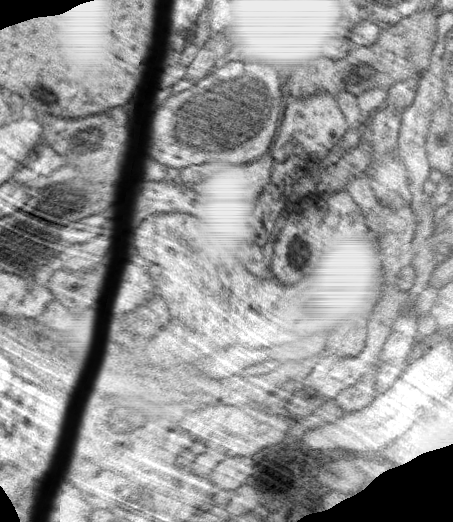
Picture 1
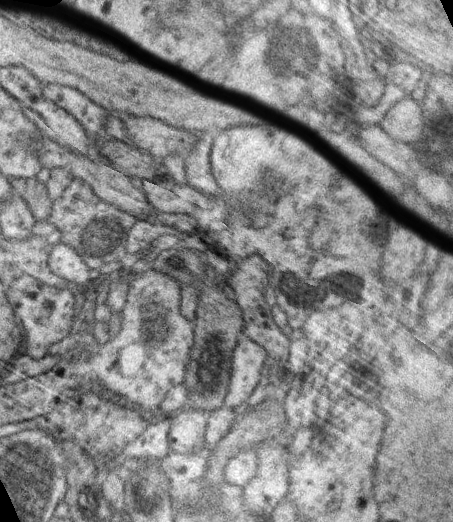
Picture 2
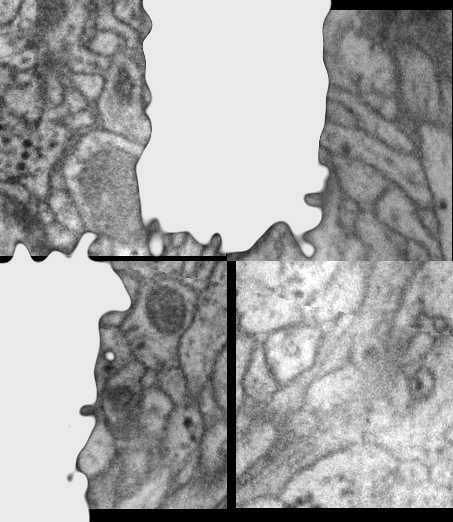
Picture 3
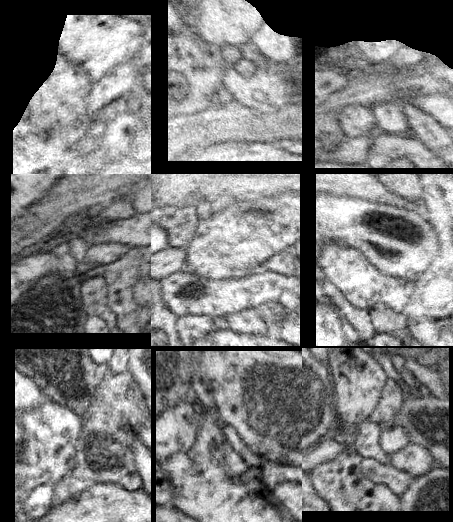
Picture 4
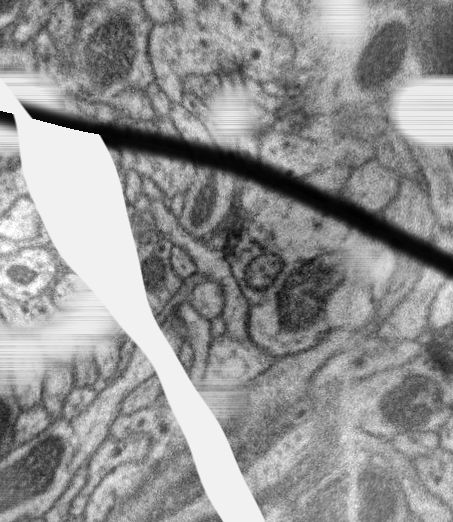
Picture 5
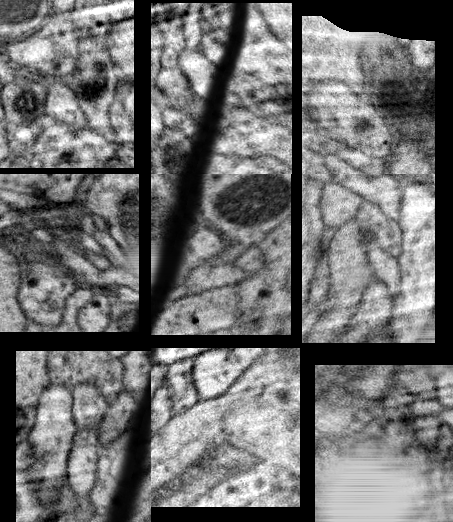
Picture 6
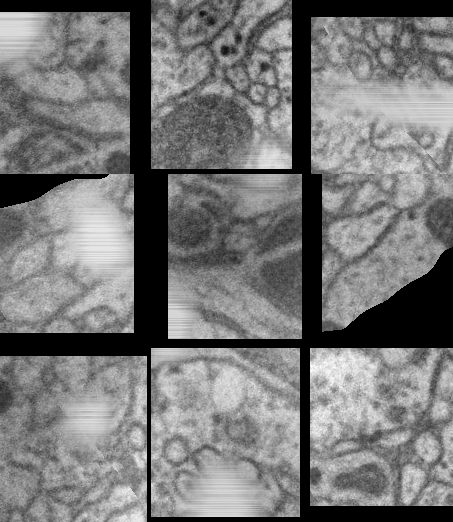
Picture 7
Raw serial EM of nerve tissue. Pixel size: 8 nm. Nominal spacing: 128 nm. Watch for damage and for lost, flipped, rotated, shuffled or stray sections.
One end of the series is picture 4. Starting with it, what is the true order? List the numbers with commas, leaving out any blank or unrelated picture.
4, 1, 3, 6, 2, 5, 7

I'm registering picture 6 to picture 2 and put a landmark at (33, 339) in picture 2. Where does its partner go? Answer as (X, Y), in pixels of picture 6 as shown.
(25, 259)

